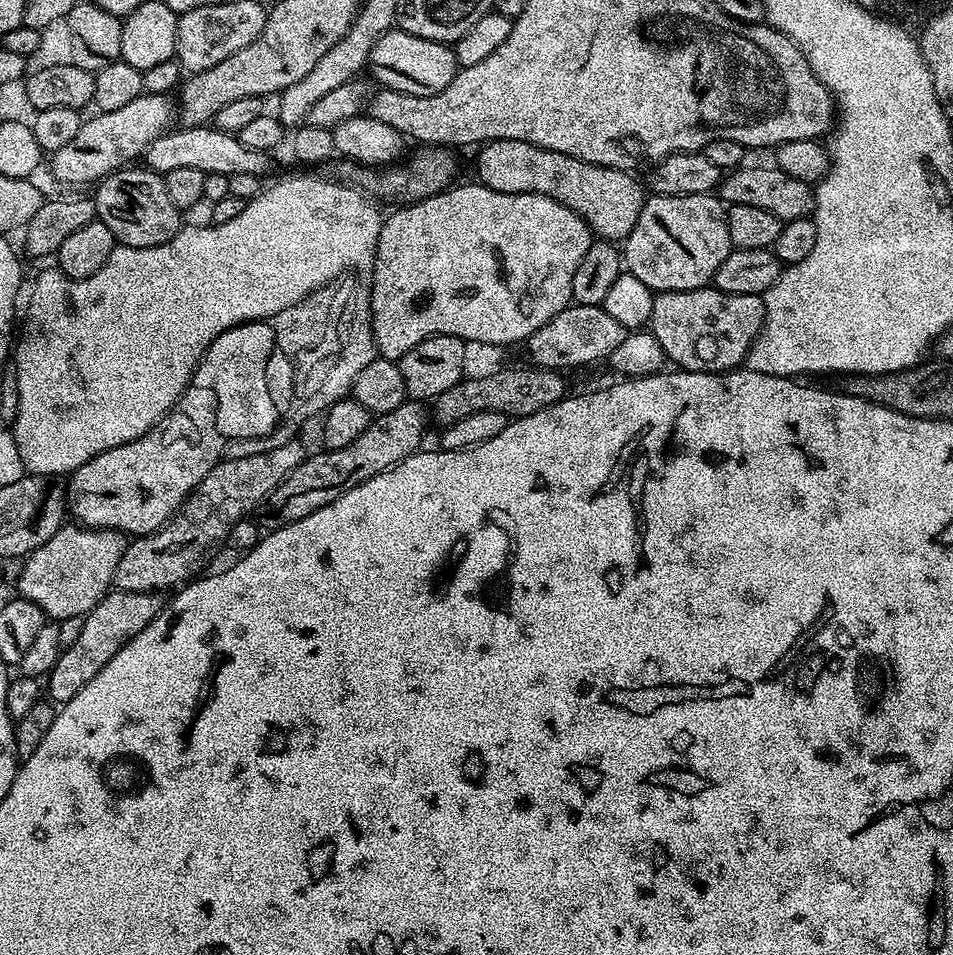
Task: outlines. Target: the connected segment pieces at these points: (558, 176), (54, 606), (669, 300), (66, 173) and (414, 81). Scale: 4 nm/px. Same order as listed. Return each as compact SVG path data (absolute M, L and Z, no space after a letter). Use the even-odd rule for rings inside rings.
M490 140L479 149L476 156L476 176L479 183L502 194L542 194L562 202L570 210L584 217L589 228L601 240L623 241L634 230L638 214L646 199L645 189L623 168L607 168L534 146L517 140ZM641 188L641 189L640 189Z
M75 522L65 523L38 550L23 557L20 577L14 588L23 599L34 602L49 621L59 622L75 616L87 616L102 598L113 591L114 569L126 547L123 532L109 528L85 528Z
M715 286L662 292L652 297L650 330L658 338L665 357L677 369L685 372L731 372L739 369L748 359L752 344L764 328L764 297L754 294L726 294Z
M145 94L119 110L100 112L88 116L78 135L62 150L51 153L52 172L64 184L95 185L112 172L119 172L129 162L136 162L144 155L163 132L169 131L174 120L174 100L171 95Z
M399 30L387 32L378 38L368 63L370 73L380 88L415 96L429 96L446 90L446 86L454 82L458 71L455 47Z

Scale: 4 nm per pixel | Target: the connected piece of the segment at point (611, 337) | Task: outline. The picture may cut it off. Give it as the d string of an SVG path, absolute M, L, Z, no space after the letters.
M575 302L569 303L546 326L542 326L535 334L528 337L526 347L533 365L538 368L555 368L569 370L579 364L596 364L607 361L610 354L622 343L622 338L628 336L629 329L622 326L622 322L610 318L606 310L599 304L586 306Z

